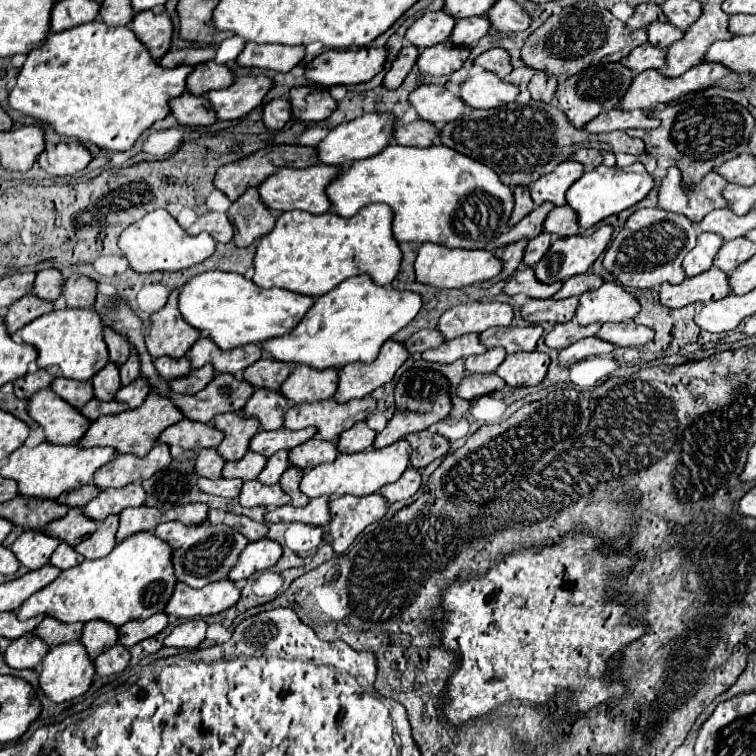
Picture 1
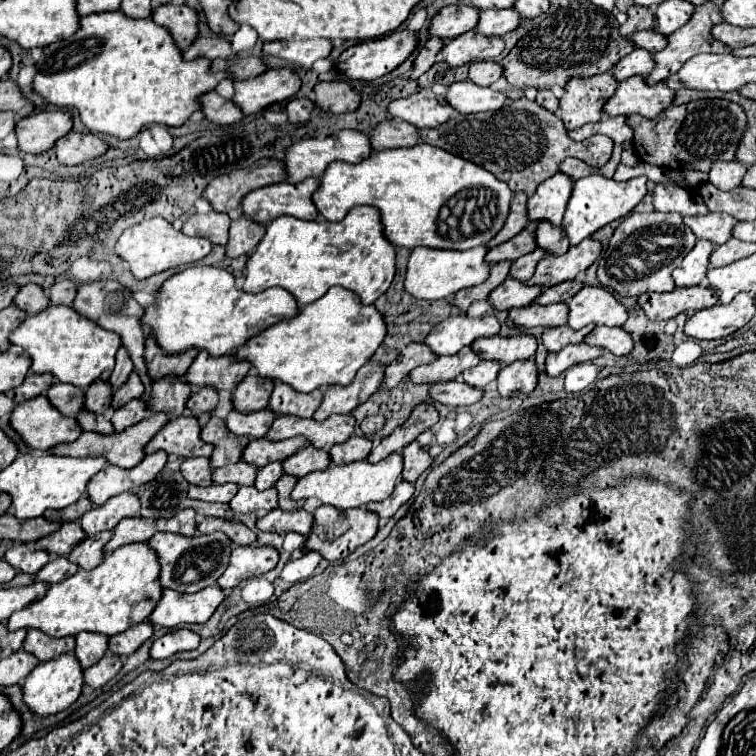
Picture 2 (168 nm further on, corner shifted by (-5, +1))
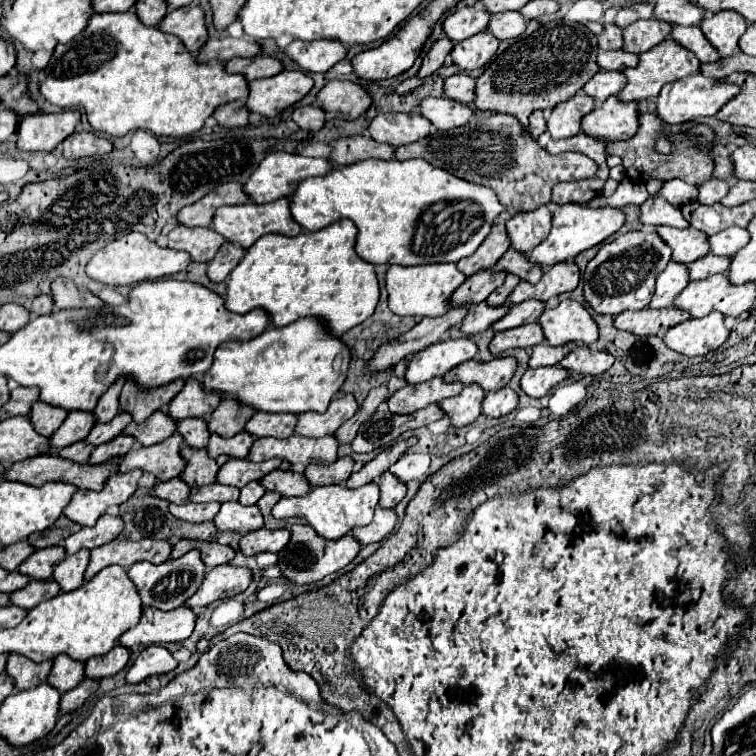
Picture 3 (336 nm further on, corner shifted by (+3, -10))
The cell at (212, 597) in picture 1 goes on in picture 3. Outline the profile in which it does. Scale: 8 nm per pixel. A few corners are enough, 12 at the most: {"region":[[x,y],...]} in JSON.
{"region":[[143,608],[121,634],[133,646],[181,642],[191,636],[191,608]]}

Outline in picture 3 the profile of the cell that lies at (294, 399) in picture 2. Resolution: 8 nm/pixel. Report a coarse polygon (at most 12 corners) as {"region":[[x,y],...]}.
{"region":[[255,412],[245,430],[257,438],[289,438],[297,416]]}

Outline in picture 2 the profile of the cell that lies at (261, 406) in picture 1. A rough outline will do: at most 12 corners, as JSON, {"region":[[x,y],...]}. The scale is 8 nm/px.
{"region":[[271,409],[237,413],[225,421],[231,433],[259,439],[277,415]]}

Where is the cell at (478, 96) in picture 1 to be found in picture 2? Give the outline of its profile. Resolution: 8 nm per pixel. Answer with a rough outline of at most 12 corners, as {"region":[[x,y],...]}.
{"region":[[471,81],[449,85],[447,97],[459,113],[501,109],[509,99]]}

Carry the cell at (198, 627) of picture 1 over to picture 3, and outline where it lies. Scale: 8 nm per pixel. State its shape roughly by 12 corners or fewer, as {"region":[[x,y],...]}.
{"region":[[147,646],[127,670],[125,680],[139,684],[167,674],[177,660],[163,646]]}

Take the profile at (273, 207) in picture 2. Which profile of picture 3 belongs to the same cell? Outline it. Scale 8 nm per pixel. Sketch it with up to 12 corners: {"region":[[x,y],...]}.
{"region":[[289,200],[221,206],[211,222],[249,248],[265,234],[297,236]]}

